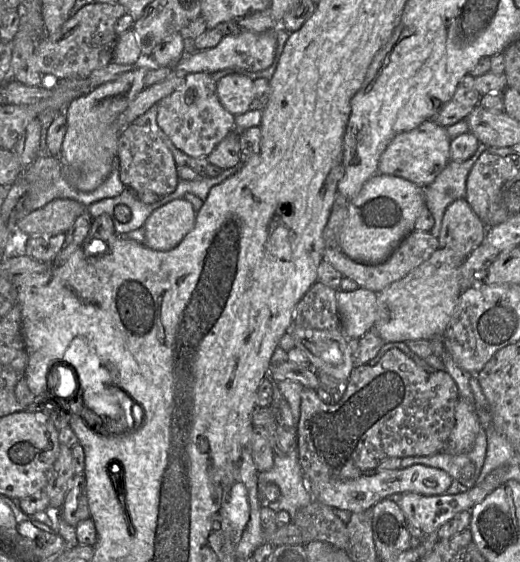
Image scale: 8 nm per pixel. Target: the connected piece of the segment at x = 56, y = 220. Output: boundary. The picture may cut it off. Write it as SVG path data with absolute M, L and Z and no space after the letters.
M56 198L17 221L17 228L29 236L54 236L66 233L87 210L81 202Z

